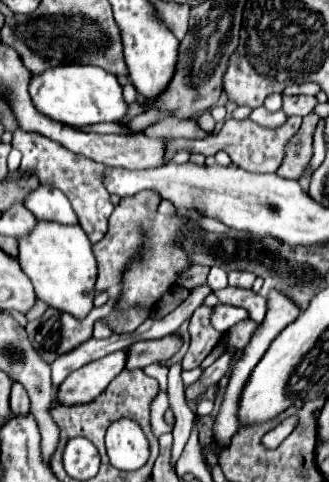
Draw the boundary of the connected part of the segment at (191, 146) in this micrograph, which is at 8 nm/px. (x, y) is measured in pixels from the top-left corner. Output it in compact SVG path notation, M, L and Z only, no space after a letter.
M291 116L287 120L287 124L277 128L277 130L263 128L263 126L259 126L259 124L251 122L251 120L235 120L235 118L231 118L231 120L225 120L225 124L221 126L221 130L217 134L211 134L205 140L171 138L167 142L167 152L165 152L163 160L165 162L173 160L173 156L183 148L187 148L189 152L201 152L205 156L211 156L211 154L215 154L219 150L225 150L231 156L231 160L243 170L249 170L249 172L275 172L279 168L279 164L283 162L287 142L295 136L299 126L301 126L301 118L299 116Z

